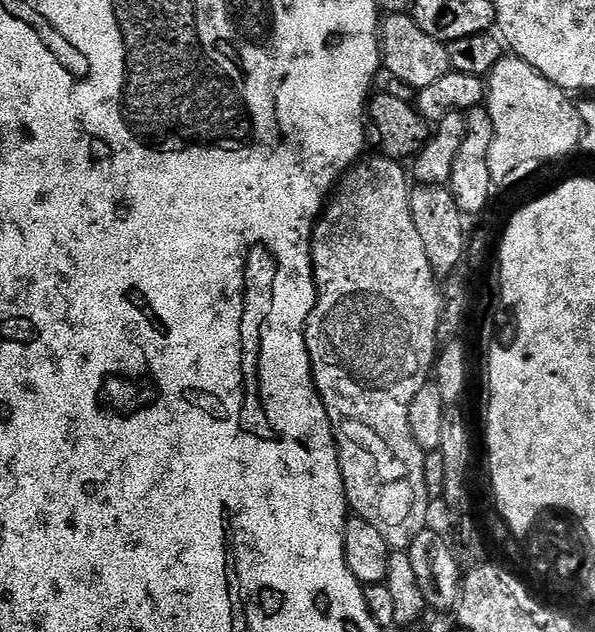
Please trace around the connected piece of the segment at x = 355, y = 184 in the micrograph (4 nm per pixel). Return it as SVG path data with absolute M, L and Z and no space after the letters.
M376 154L373 160L368 159L361 159L359 163L344 173L342 183L335 189L331 199L327 201L322 218L317 220L316 226L312 230L312 269L316 274L316 305L310 314L304 333L306 334L306 350L310 354L312 363L312 377L328 411L332 432L336 435L336 448L348 507L355 515L370 522L370 526L375 526L393 550L406 550L412 545L414 538L418 538L418 534L429 527L430 501L426 488L426 477L423 474L426 453L420 449L418 442L414 442L414 434L410 434L410 402L414 402L418 390L422 390L422 386L429 383L434 372L438 355L436 335L444 310L444 297L441 281L430 266L430 258L426 258L426 246L422 246L418 226L414 226L414 214L410 214L412 188L405 165L401 161L389 160L380 154Z

